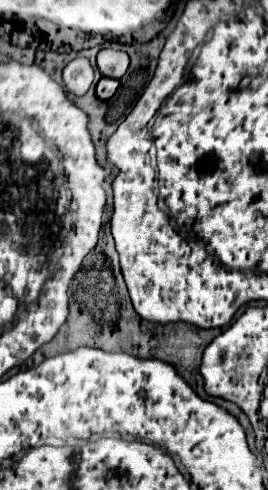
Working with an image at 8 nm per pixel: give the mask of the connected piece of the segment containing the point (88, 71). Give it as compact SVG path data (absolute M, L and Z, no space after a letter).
M75 58L71 60L63 70L63 82L69 92L75 96L85 96L93 82L93 68L87 58Z

